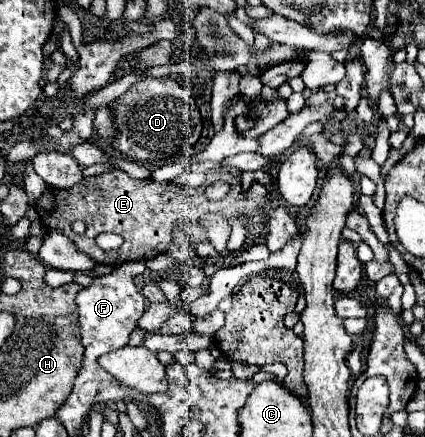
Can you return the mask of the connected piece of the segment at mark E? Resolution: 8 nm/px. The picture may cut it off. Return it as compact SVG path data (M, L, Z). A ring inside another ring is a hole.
M113 170L103 176L89 176L85 182L81 182L69 190L59 190L59 188L47 186L45 192L41 194L41 198L35 202L35 210L41 218L41 224L47 230L61 230L67 238L71 238L77 244L77 248L81 252L87 252L99 264L117 266L117 264L131 262L131 260L149 260L149 258L155 258L157 254L167 252L171 246L171 232L173 232L173 226L177 224L177 220L187 220L193 224L191 234L189 234L192 246L200 241L206 241L206 234L199 224L199 218L203 214L217 212L233 222L239 216L239 212L247 214L247 210L251 210L251 202L253 202L251 198L271 200L263 192L267 192L267 190L261 184L253 184L251 190L247 192L247 196L241 196L241 184L229 172L213 172L203 186L187 188L187 186L181 186L175 182L155 182L151 178L135 180L135 178L127 176L123 170ZM217 180L227 182L229 192L223 200L211 202L211 200L207 200L207 196L203 196L203 192L209 184L213 184ZM75 220L83 220L87 224L85 234L75 234L71 230L71 224ZM101 232L121 234L125 240L123 246L117 250L101 250L95 244L95 236Z

